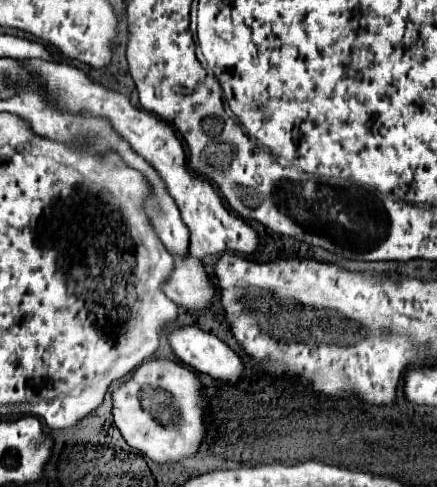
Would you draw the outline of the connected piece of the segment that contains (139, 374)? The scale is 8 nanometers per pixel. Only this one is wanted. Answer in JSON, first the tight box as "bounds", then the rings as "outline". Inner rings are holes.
{"bounds":[112,358,204,462],"outline":[[[152,358],[132,370],[130,378],[112,386],[114,424],[130,448],[148,454],[156,462],[176,462],[192,456],[204,440],[204,408],[196,376],[174,360]]]}

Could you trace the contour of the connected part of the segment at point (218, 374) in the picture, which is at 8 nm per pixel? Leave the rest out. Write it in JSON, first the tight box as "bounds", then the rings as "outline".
{"bounds":[168,326,242,382],"outline":[[[180,326],[168,332],[168,342],[174,354],[188,366],[224,382],[238,382],[242,376],[242,362],[214,334],[198,326]]]}

